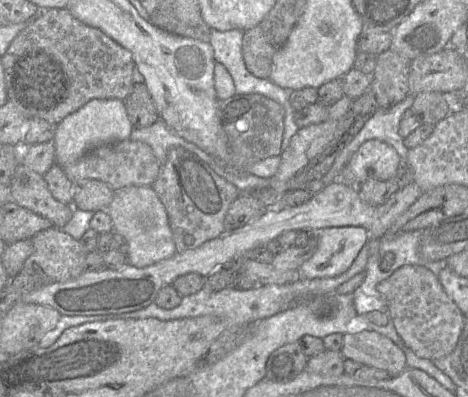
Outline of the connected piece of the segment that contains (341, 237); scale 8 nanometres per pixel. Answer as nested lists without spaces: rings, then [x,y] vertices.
[[[361,226],[320,230],[315,253],[299,268],[302,279],[334,277],[346,272],[368,241],[369,233]]]

